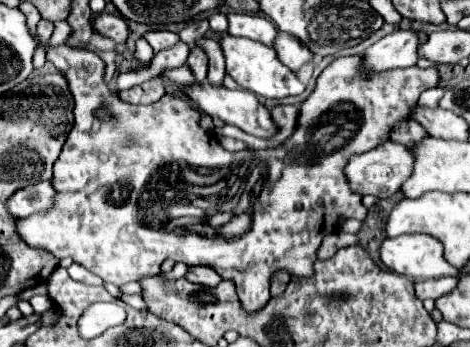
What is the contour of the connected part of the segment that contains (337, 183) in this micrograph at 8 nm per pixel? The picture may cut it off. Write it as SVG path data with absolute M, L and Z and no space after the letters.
M67 46L49 48L49 50L47 50L47 60L51 60L51 62L55 64L55 68L65 76L65 80L67 80L67 84L69 84L69 90L71 90L71 94L73 94L73 100L75 100L75 110L73 110L73 112L75 112L75 126L73 126L73 130L71 130L71 134L69 134L69 138L67 138L67 142L65 142L65 146L63 146L63 152L61 152L59 160L57 160L55 166L53 166L53 174L55 174L53 186L55 186L55 190L57 190L57 208L51 210L51 212L47 212L47 214L35 214L35 216L29 216L29 218L19 220L19 222L17 222L17 232L19 232L21 238L23 238L29 246L33 246L33 248L45 248L45 250L49 250L49 252L51 252L55 258L59 258L59 260L71 256L75 262L83 264L87 270L91 270L93 274L101 276L105 282L115 284L115 286L123 286L123 284L125 284L125 286L121 288L123 294L141 294L139 282L131 282L131 280L143 280L143 276L157 276L157 274L159 274L159 266L163 264L163 260L165 260L165 258L171 258L171 260L175 260L175 262L211 266L213 270L219 272L221 278L227 278L227 280L231 280L231 282L235 284L237 296L239 296L239 300L243 302L243 308L245 308L245 310L253 312L253 310L263 308L263 306L267 304L267 300L269 300L271 276L273 276L275 272L287 270L287 272L289 272L291 276L295 276L295 278L301 278L301 276L309 278L309 276L313 276L313 264L315 264L315 260L317 260L317 250L319 250L319 246L321 246L321 242L323 242L323 236L335 232L335 228L337 228L337 224L339 224L341 220L347 220L347 218L365 220L367 208L361 204L361 194L351 192L351 188L349 188L349 184L347 184L347 176L345 176L345 172L343 172L343 168L347 166L347 160L349 160L351 156L355 156L355 154L369 152L371 148L377 148L379 144L387 142L387 140L389 140L389 134L391 134L391 128L393 128L397 122L401 122L401 120L409 120L409 112L411 112L411 108L417 104L419 94L421 94L423 90L435 88L435 86L437 86L437 80L439 80L439 70L437 70L437 68L419 68L419 66L399 68L399 70L387 70L387 72L375 72L375 76L367 76L365 72L359 72L359 58L361 58L359 54L357 54L357 56L347 56L347 58L335 58L333 64L329 64L329 66L321 72L321 76L317 78L317 88L315 88L315 90L311 92L311 96L301 104L299 126L297 126L295 134L293 134L289 140L285 140L285 144L281 144L281 146L271 148L271 150L265 152L265 156L267 156L267 178L265 178L263 188L261 188L261 192L259 192L259 200L261 200L261 204L269 206L269 192L271 192L271 186L273 186L269 174L273 172L273 178L275 178L275 210L271 210L269 214L265 212L263 218L251 218L251 220L253 220L253 222L251 222L251 228L249 228L243 236L237 236L237 238L231 238L231 240L223 240L223 238L215 238L215 236L213 236L213 238L201 236L201 234L189 232L189 230L185 230L185 228L165 228L165 224L167 224L167 220L169 220L165 208L167 208L169 204L177 204L177 194L175 194L175 192L177 192L177 190L175 190L175 172L179 170L177 166L189 166L189 168L223 168L223 166L229 166L229 164L233 162L233 154L227 152L227 150L219 144L217 136L211 134L211 132L207 132L207 130L203 130L203 128L199 126L199 120L197 120L197 118L201 118L201 112L195 110L195 108L193 108L189 102L185 102L183 98L171 96L171 94L165 94L165 96L161 96L155 104L147 104L147 106L133 106L133 104L127 104L127 102L119 100L117 94L109 92L109 86L105 84L105 64L103 64L103 60L101 60L95 52L91 52L91 50L67 48Z

